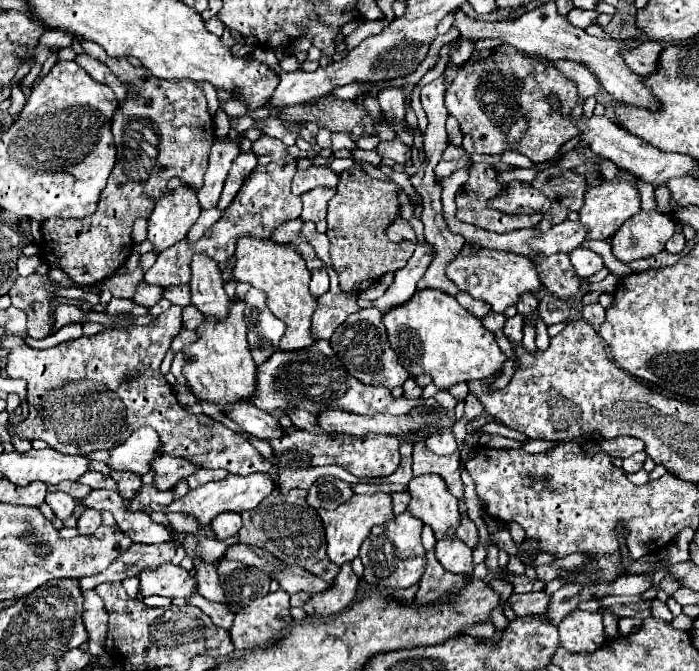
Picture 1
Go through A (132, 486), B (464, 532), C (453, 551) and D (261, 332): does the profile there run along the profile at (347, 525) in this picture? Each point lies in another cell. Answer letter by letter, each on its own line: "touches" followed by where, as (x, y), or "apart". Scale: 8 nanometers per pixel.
A: apart
B: apart
C: apart
D: apart

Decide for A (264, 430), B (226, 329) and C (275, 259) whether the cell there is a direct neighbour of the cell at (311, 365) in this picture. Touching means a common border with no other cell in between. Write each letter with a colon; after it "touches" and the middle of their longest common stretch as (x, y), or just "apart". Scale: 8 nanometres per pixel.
A: touches (262, 410)
B: touches (255, 381)
C: touches (297, 348)

